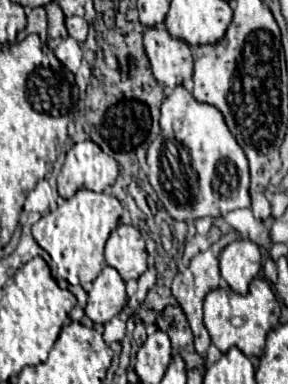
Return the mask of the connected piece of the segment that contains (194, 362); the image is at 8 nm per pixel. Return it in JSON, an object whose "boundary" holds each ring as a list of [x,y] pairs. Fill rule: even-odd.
{"boundary":[[[166,307],[158,317],[158,327],[170,335],[172,349],[180,353],[186,361],[186,367],[198,367],[204,361],[194,353],[192,331],[180,307]]]}

